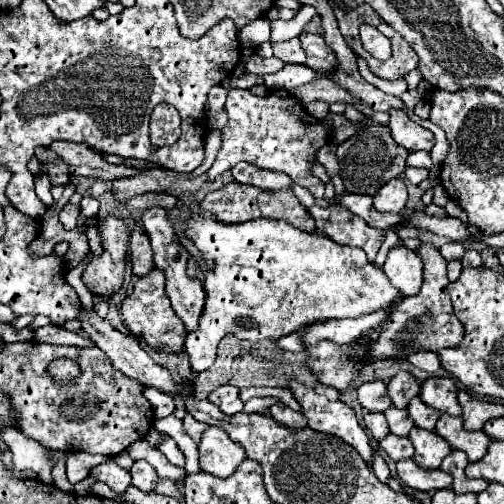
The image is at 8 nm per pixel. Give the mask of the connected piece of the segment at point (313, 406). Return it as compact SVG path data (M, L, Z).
M296 381L290 383L290 389L292 389L296 401L302 405L302 411L304 411L304 415L306 415L306 419L308 419L308 427L310 427L310 429L320 431L320 433L328 433L328 435L334 435L334 437L342 439L344 443L348 443L352 449L356 449L356 451L360 453L360 457L366 461L368 467L372 467L374 451L372 451L372 447L370 447L370 443L368 443L368 435L366 435L364 429L358 425L354 411L352 411L346 403L342 403L342 401L332 401L332 399L328 399L326 395L322 395L322 393L314 391L314 389L306 389L304 385L300 385L300 383L296 383Z

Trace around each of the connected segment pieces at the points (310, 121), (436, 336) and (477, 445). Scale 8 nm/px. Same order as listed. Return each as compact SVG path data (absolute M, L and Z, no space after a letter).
M230 89L226 99L226 113L228 123L222 129L222 147L208 171L210 181L216 175L232 169L236 163L248 161L262 169L282 171L290 175L296 185L306 187L314 197L324 197L324 183L312 177L308 159L328 143L330 129L312 117L292 95L270 93L268 97L256 97L250 93L250 89Z
M422 243L416 253L424 261L424 283L422 283L420 293L400 299L390 309L386 321L382 321L378 327L376 339L358 337L352 341L352 345L362 345L366 349L364 357L370 361L382 359L382 357L406 359L410 353L418 353L418 351L440 351L446 347L458 347L460 341L464 339L464 325L454 315L450 295L446 291L446 285L448 285L446 263L448 261L440 255L438 249L434 249L432 243Z
M444 413L440 415L434 431L442 439L446 439L452 449L464 451L468 455L468 461L482 459L490 445L490 437L484 431L466 431L462 427L462 417L452 417Z

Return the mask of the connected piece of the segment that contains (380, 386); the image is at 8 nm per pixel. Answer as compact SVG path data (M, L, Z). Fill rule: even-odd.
M370 381L358 387L358 401L370 413L382 413L392 407L392 401L386 393L386 385L382 381Z

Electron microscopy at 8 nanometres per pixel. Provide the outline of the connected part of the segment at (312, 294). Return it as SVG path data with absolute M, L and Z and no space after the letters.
M194 215L186 221L184 233L194 241L194 245L202 251L204 261L210 265L210 273L206 273L204 279L206 311L202 313L198 329L188 333L184 343L184 351L190 359L190 369L194 375L212 367L216 359L216 347L226 333L232 333L248 341L264 341L264 339L276 341L284 335L294 333L304 325L342 317L370 315L380 309L388 309L400 299L400 291L392 287L382 267L370 263L362 249L338 245L318 231L304 233L286 221L258 219L226 225L210 217Z

